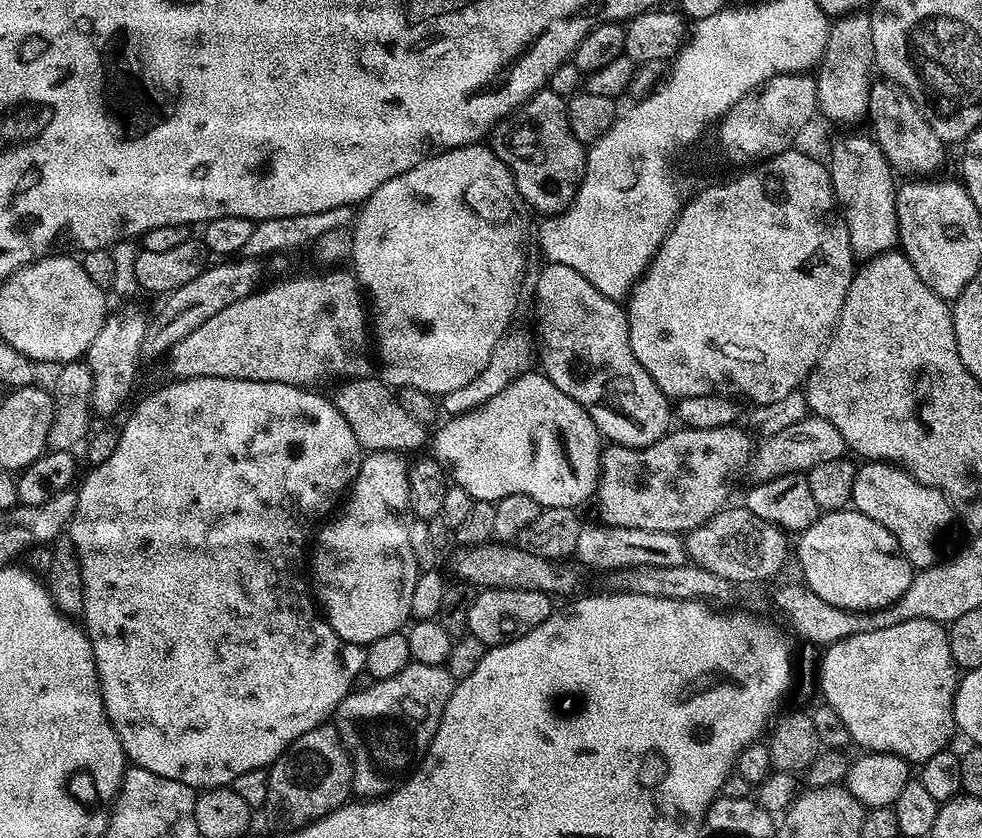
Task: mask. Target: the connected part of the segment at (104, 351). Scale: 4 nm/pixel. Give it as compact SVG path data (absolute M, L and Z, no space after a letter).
M120 308L105 320L102 330L90 342L86 353L86 363L94 378L92 408L95 413L108 416L124 404L124 399L136 384L136 371L140 368L140 351L146 348L150 331L150 316L140 308Z

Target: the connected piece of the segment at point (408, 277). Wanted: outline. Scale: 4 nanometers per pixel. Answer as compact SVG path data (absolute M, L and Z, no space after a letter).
M483 143L467 144L461 148L451 148L426 156L418 162L418 166L406 170L406 174L398 174L398 178L382 182L382 186L378 186L378 190L374 190L374 194L370 194L367 200L359 205L354 216L354 227L350 232L350 264L353 264L351 267L354 275L360 281L361 289L366 293L374 313L374 340L375 343L376 340L380 343L380 360L384 363L382 379L385 384L396 390L426 390L431 396L443 398L450 390L462 390L462 386L466 386L466 382L470 382L482 371L486 362L490 362L494 346L498 346L498 342L513 323L516 299L520 296L520 279L524 276L524 212L526 213L526 205L516 189L510 170L492 153L491 147Z

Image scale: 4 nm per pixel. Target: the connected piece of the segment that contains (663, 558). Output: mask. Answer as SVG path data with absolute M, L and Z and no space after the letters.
M584 526L578 536L574 553L575 559L585 569L594 568L598 572L616 572L619 568L670 568L689 563L688 547L684 545L684 536L674 532L658 530L634 530L626 526Z

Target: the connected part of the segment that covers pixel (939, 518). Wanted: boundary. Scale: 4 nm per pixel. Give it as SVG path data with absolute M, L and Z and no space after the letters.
M864 462L857 467L851 507L886 526L916 570L931 568L937 563L936 543L940 540L940 531L954 516L952 505L941 492L918 482L891 462Z

